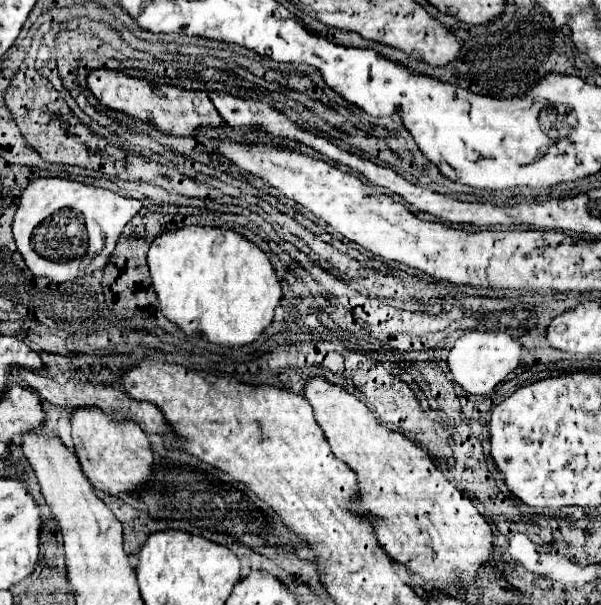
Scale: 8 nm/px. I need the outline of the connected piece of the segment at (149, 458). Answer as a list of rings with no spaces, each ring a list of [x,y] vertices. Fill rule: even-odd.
[[[75,407],[71,411],[71,429],[71,437],[75,443],[75,451],[81,459],[83,471],[95,489],[119,495],[133,491],[149,479],[155,457],[143,429],[139,429],[135,421],[117,421],[111,413],[99,407]]]

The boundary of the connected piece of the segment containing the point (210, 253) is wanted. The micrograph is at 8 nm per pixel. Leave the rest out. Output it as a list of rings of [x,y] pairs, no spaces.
[[[203,225],[171,227],[157,235],[149,247],[147,263],[153,277],[161,309],[165,317],[177,323],[187,335],[201,333],[209,341],[225,347],[241,347],[253,343],[273,319],[273,311],[281,301],[281,283],[267,253],[237,231]]]

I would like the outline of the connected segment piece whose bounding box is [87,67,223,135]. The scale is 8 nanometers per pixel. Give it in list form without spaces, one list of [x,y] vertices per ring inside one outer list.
[[[99,67],[89,71],[87,85],[91,93],[109,109],[123,111],[139,121],[147,121],[157,125],[163,133],[169,135],[195,135],[199,127],[215,127],[221,125],[223,119],[217,109],[211,105],[211,99],[205,91],[179,89],[173,85],[153,85],[145,79],[137,79],[127,75],[125,71]]]

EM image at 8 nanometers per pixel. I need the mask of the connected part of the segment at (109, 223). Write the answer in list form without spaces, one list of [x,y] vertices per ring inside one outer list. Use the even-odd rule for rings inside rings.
[[[39,177],[27,185],[15,211],[15,243],[33,275],[49,277],[57,283],[71,281],[105,267],[123,227],[141,207],[139,199],[123,197],[107,189],[97,189],[73,179]],[[81,247],[85,247],[83,257],[77,255]]]

